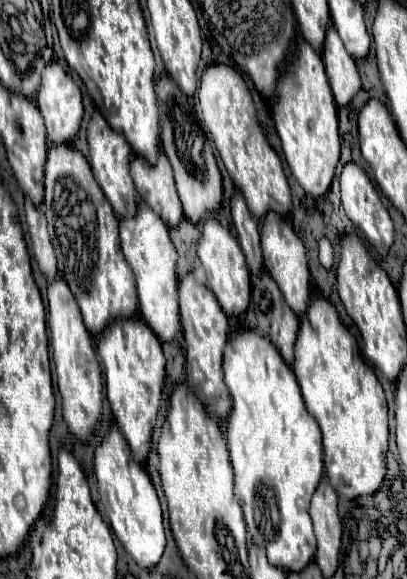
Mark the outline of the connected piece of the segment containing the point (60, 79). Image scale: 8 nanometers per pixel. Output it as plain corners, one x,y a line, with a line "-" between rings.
52,61
46,65
46,69
42,73
42,85
40,85
38,95
36,95
36,105
44,117
50,143
72,141
78,135
80,123
82,123
82,113
84,113
82,111
82,93
60,63

